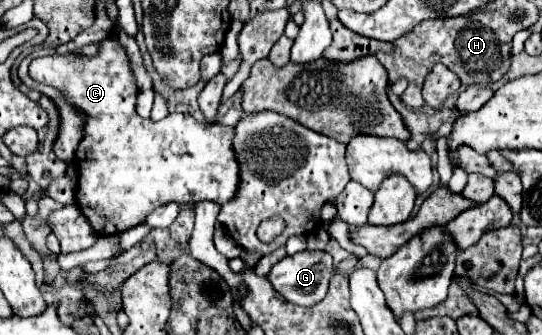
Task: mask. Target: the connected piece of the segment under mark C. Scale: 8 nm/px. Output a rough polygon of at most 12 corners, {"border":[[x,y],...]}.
{"border":[[123,45],[37,57],[85,117],[75,203],[97,235],[239,185],[233,127],[139,117]]}

